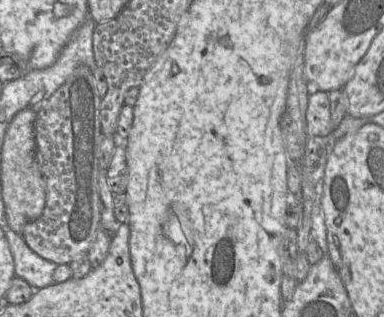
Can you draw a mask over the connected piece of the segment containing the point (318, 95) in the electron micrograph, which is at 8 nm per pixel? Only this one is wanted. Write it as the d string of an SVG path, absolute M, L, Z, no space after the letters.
M314 91L309 94L306 110L306 133L308 136L328 137L334 130L327 92Z

